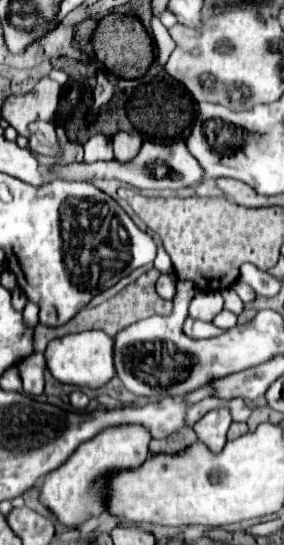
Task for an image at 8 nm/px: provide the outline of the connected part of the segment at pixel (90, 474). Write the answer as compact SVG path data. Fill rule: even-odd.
M118 425L118 427L108 427L100 431L92 441L84 441L72 457L60 469L48 473L42 481L42 491L40 491L40 501L54 511L60 523L78 527L82 525L92 513L100 515L106 511L106 485L102 483L108 471L116 469L134 469L142 465L148 457L148 443L152 435L144 425Z

